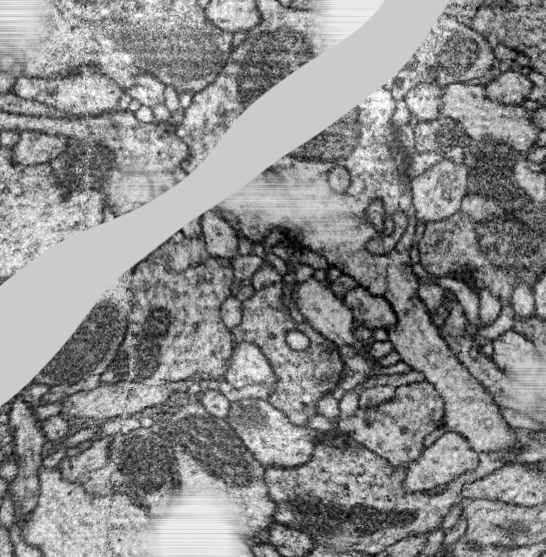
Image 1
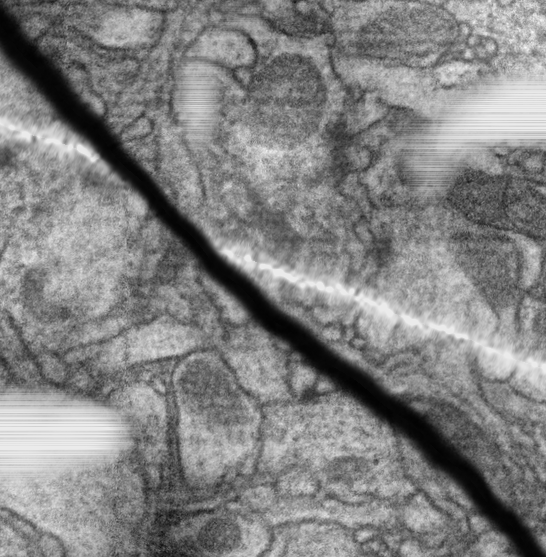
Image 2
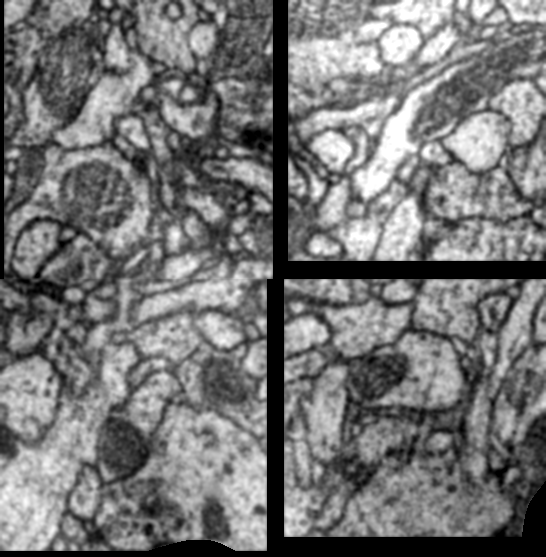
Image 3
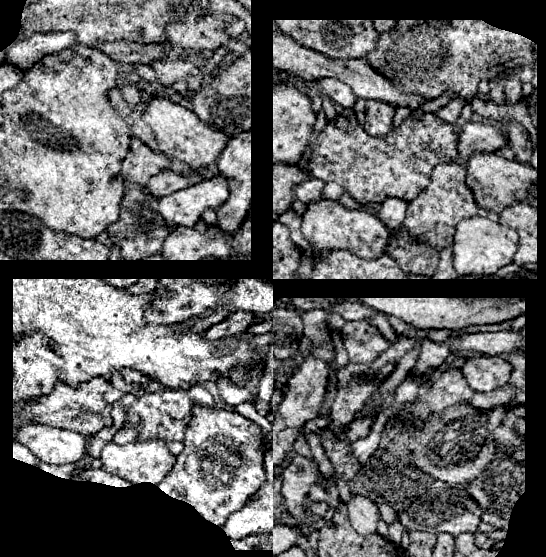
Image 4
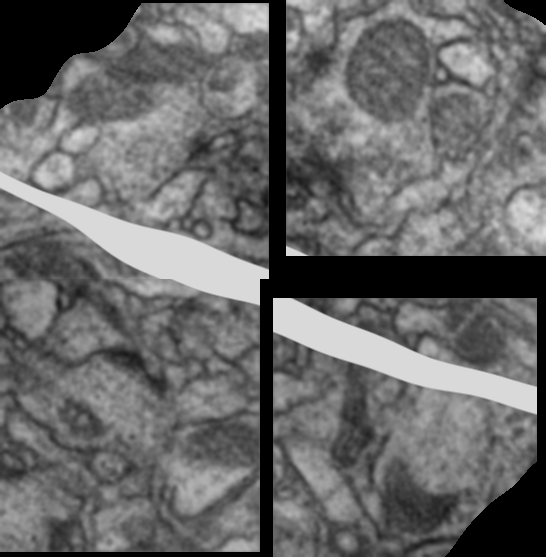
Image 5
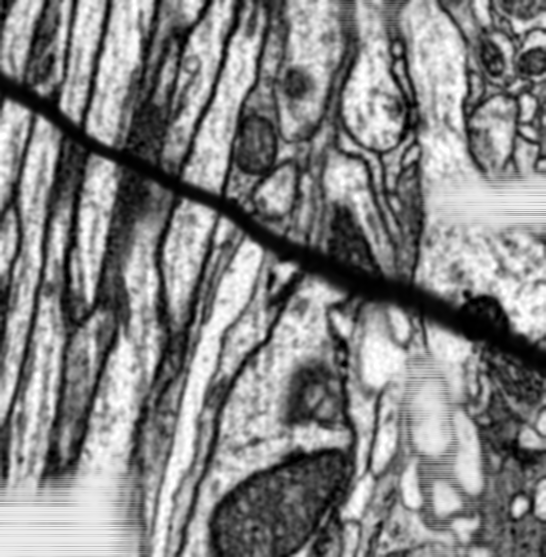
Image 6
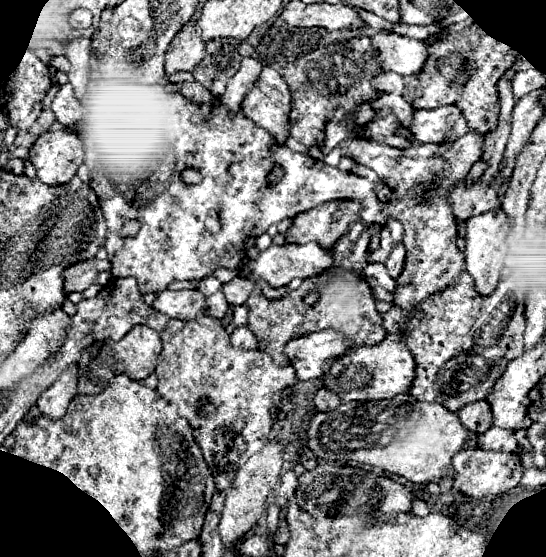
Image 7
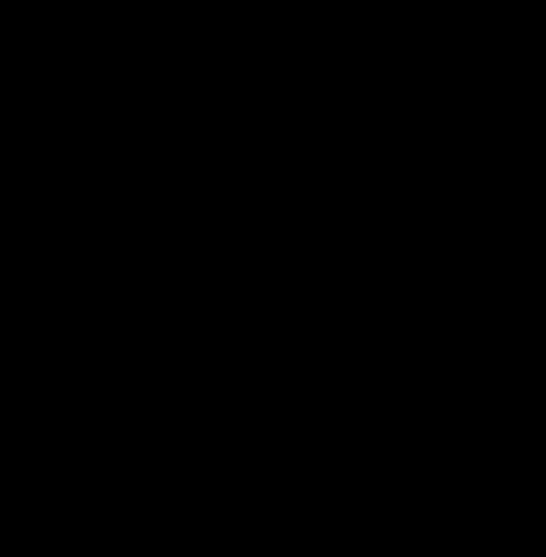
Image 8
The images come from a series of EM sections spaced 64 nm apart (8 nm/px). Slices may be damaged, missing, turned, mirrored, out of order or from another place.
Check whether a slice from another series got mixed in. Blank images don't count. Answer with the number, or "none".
6

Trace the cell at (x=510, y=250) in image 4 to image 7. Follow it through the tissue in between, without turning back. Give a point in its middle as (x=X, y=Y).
(x=486, y=236)

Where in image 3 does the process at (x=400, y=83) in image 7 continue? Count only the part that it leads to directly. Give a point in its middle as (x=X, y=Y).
(x=372, y=28)

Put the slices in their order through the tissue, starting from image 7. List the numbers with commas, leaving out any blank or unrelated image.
7, 1, 5, 2, 3, 4

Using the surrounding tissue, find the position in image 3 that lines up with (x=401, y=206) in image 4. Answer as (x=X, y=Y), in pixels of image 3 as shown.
(x=449, y=225)

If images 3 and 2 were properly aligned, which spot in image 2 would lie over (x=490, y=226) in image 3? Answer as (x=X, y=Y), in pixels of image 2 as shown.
(x=387, y=444)

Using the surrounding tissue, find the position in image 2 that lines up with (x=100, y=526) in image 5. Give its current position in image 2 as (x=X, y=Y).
(x=255, y=552)

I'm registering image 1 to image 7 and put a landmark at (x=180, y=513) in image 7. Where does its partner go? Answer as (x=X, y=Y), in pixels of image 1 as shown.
(x=58, y=362)

